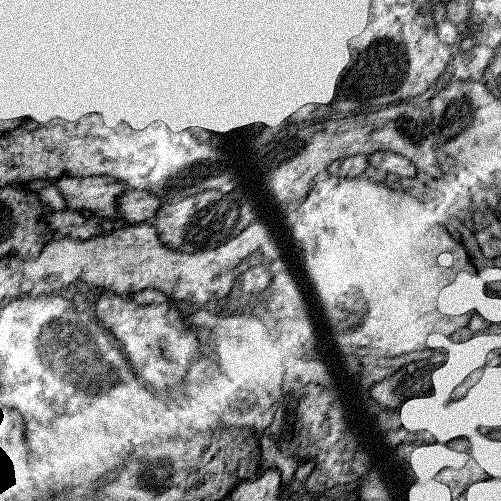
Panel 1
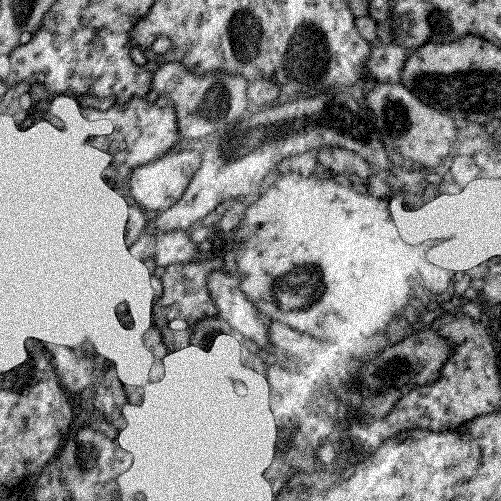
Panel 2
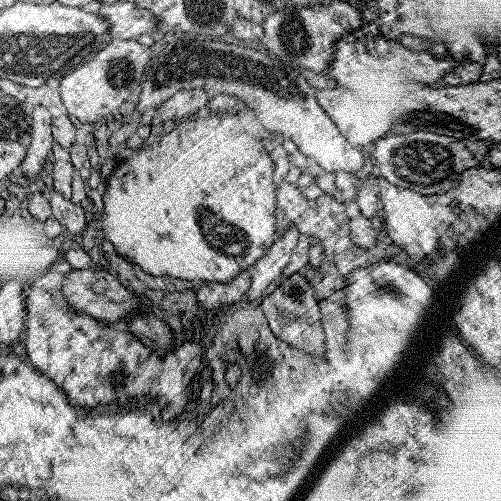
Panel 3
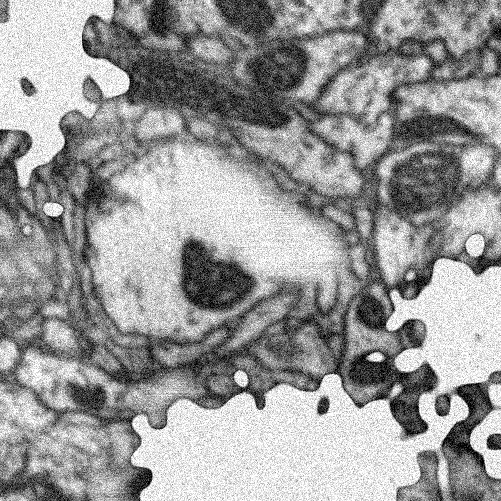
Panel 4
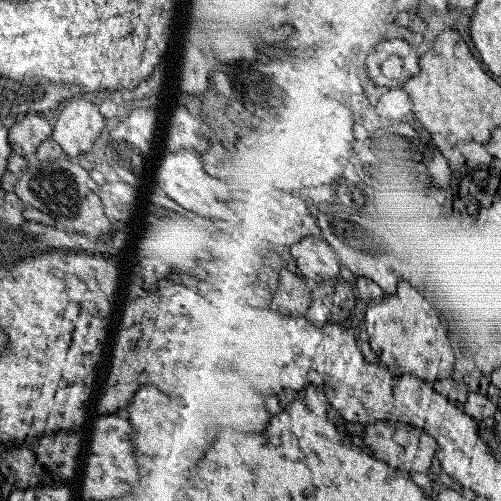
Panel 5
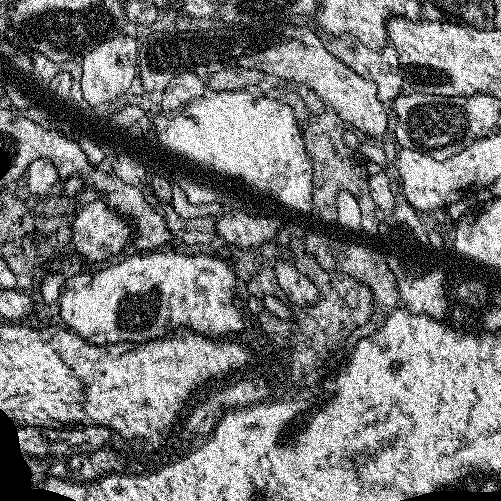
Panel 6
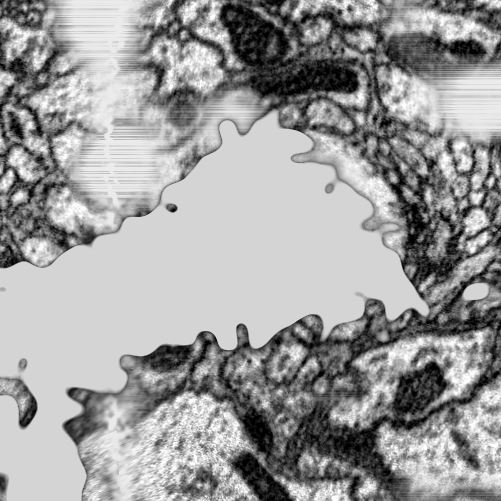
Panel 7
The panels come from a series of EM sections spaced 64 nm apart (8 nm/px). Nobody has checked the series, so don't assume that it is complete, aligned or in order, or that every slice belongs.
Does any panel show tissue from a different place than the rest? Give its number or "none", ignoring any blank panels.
5

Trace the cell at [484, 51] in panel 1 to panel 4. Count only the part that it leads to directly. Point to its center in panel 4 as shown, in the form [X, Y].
[108, 35]

